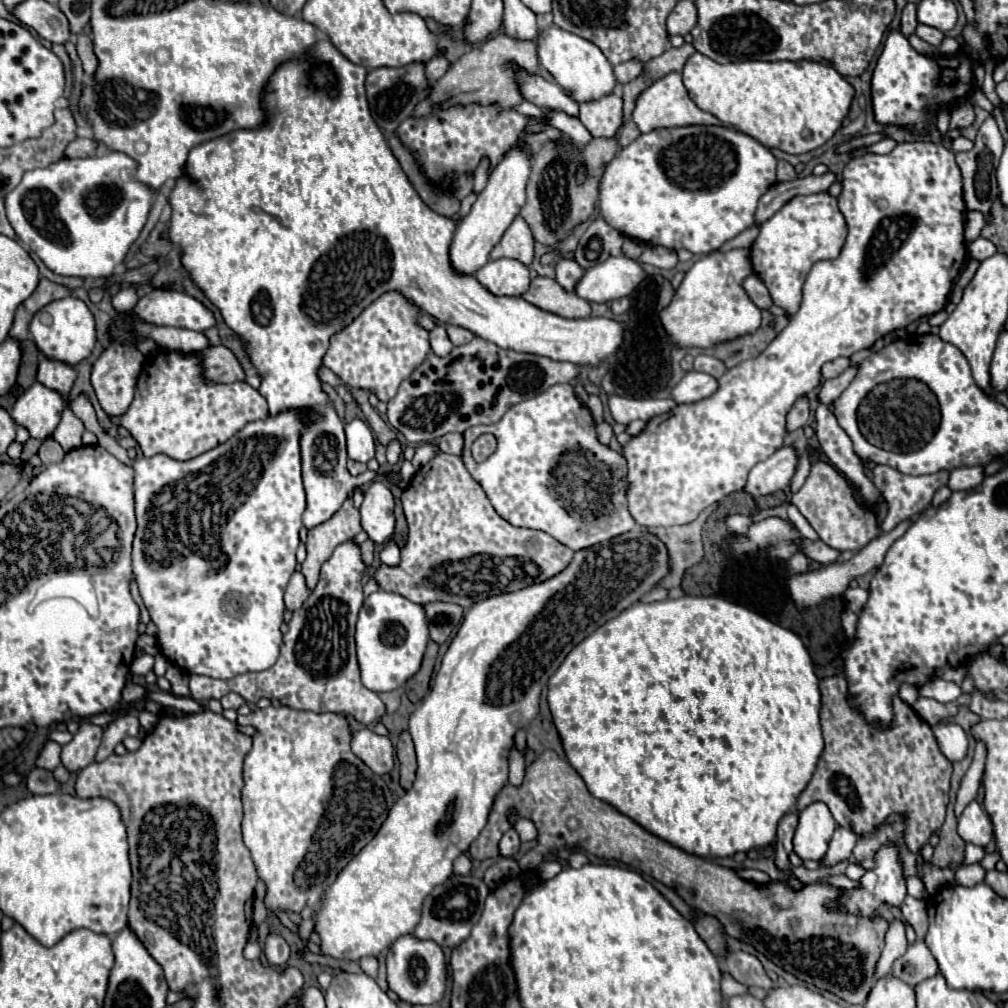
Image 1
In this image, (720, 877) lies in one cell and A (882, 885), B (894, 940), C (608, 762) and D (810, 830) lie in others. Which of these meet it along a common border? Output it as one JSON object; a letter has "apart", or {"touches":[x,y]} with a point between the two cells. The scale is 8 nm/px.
{"A":{"touches":[858,915]},"B":{"touches":[885,933]},"C":{"touches":[633,819]},"D":"apart"}

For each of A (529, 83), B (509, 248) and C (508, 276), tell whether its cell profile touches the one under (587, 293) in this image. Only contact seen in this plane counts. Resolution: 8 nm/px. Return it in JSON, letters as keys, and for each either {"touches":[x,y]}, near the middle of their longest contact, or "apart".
{"A":"apart","B":"apart","C":"apart"}

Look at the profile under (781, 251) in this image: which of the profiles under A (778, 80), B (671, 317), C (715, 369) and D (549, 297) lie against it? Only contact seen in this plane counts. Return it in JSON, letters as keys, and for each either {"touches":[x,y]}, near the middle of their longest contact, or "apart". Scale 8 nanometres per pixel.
{"A":"apart","B":{"touches":[750,261]},"C":"apart","D":"apart"}

